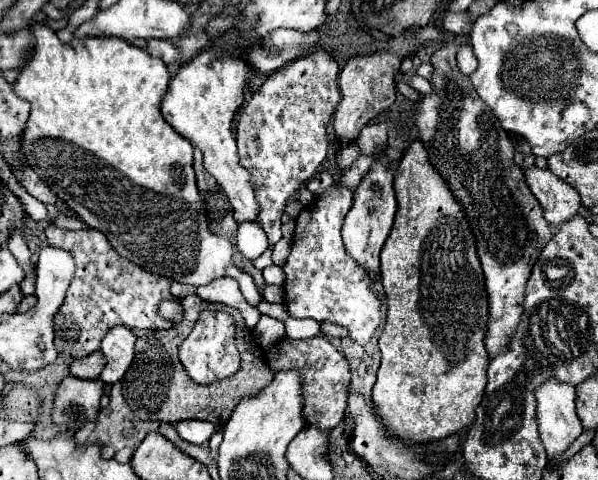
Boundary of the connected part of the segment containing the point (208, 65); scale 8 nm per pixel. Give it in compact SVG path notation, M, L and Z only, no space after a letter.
M207 49L199 53L193 61L181 65L179 73L171 79L169 91L161 105L161 113L165 121L177 133L189 139L193 147L201 149L205 157L203 165L227 193L235 209L233 211L235 221L239 225L245 221L257 221L257 215L259 215L255 187L253 187L249 171L245 171L245 167L241 167L239 163L235 131L233 131L233 121L243 103L243 85L249 73L251 69L241 59L231 57L231 55L215 59L211 49Z

